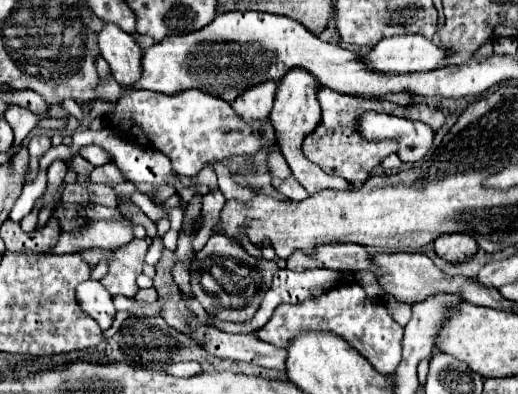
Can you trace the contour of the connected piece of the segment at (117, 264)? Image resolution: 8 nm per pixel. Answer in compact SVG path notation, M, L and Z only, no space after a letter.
M138 238L132 240L130 244L114 250L114 258L108 260L110 272L102 280L104 288L112 296L118 296L118 294L128 296L128 298L136 296L136 292L138 292L136 278L142 274L146 250L148 250L146 240L138 240Z

